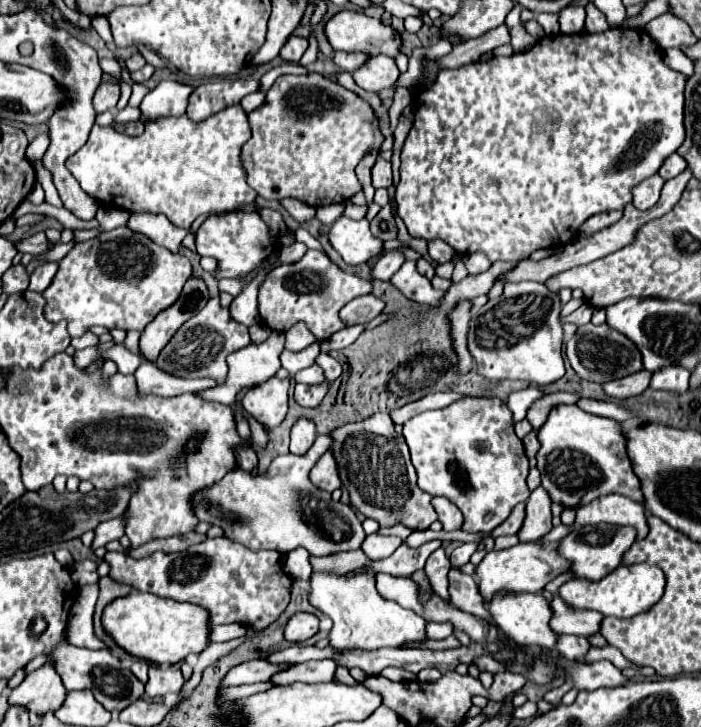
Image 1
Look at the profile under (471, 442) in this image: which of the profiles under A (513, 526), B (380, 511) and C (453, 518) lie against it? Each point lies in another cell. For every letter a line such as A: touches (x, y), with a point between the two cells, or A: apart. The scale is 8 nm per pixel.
A: touches (508, 516)
B: touches (414, 466)
C: touches (454, 504)

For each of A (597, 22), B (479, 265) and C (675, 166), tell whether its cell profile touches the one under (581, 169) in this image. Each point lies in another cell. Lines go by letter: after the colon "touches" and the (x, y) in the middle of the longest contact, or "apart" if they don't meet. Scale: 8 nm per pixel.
A: touches (597, 32)
B: touches (480, 252)
C: touches (664, 160)

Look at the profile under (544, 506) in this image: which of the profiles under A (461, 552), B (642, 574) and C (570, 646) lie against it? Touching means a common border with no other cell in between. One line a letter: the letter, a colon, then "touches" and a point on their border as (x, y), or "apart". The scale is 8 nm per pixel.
A: apart
B: apart
C: apart

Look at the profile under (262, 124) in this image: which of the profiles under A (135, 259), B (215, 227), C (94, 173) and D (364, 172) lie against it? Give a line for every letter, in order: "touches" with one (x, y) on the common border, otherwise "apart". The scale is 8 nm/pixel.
A: apart
B: apart
C: touches (240, 157)
D: touches (358, 163)

